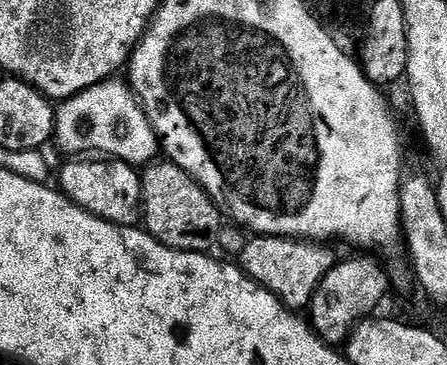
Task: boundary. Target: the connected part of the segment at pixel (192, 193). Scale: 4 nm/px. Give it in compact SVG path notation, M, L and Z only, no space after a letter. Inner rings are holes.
M153 162L143 169L140 182L142 224L152 236L176 252L211 253L222 227L222 213L202 185L171 162Z

